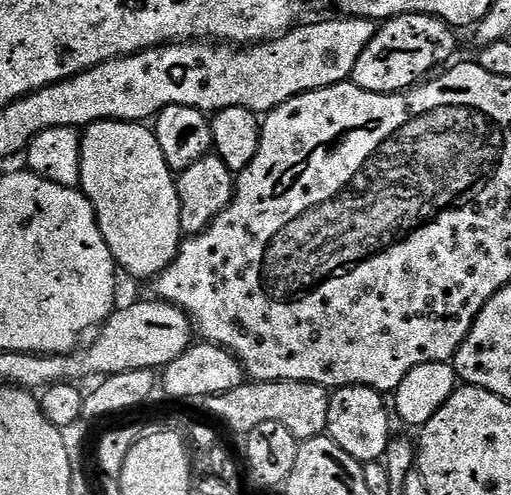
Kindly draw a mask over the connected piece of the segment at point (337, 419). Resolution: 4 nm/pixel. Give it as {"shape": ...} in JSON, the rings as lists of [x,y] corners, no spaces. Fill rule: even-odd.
{"shape":[[[349,385],[331,392],[326,433],[337,445],[344,447],[352,459],[363,463],[382,461],[392,436],[390,417],[392,421],[387,398],[378,390],[363,385]]]}

